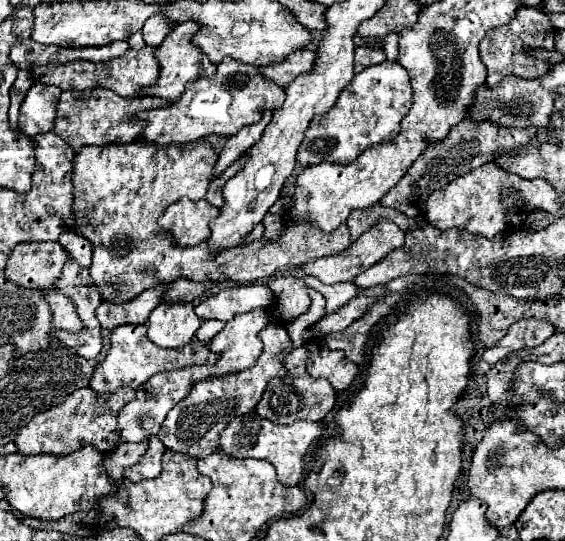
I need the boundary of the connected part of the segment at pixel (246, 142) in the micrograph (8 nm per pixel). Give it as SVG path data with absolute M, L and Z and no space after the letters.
M263 112L263 120L259 124L251 124L247 128L241 128L235 136L231 136L225 144L225 148L219 154L217 166L215 166L215 176L219 176L227 166L231 166L243 152L247 152L261 136L265 126L271 122L271 112Z

